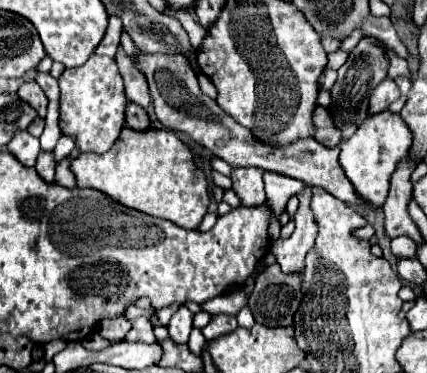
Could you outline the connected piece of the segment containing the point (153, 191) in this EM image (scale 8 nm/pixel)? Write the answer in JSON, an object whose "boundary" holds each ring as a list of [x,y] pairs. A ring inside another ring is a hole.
{"boundary":[[[124,128],[108,154],[80,154],[72,160],[72,172],[76,186],[100,190],[128,208],[170,220],[188,230],[200,226],[210,206],[208,178],[196,166],[192,150],[172,130],[148,128],[138,132]]]}

